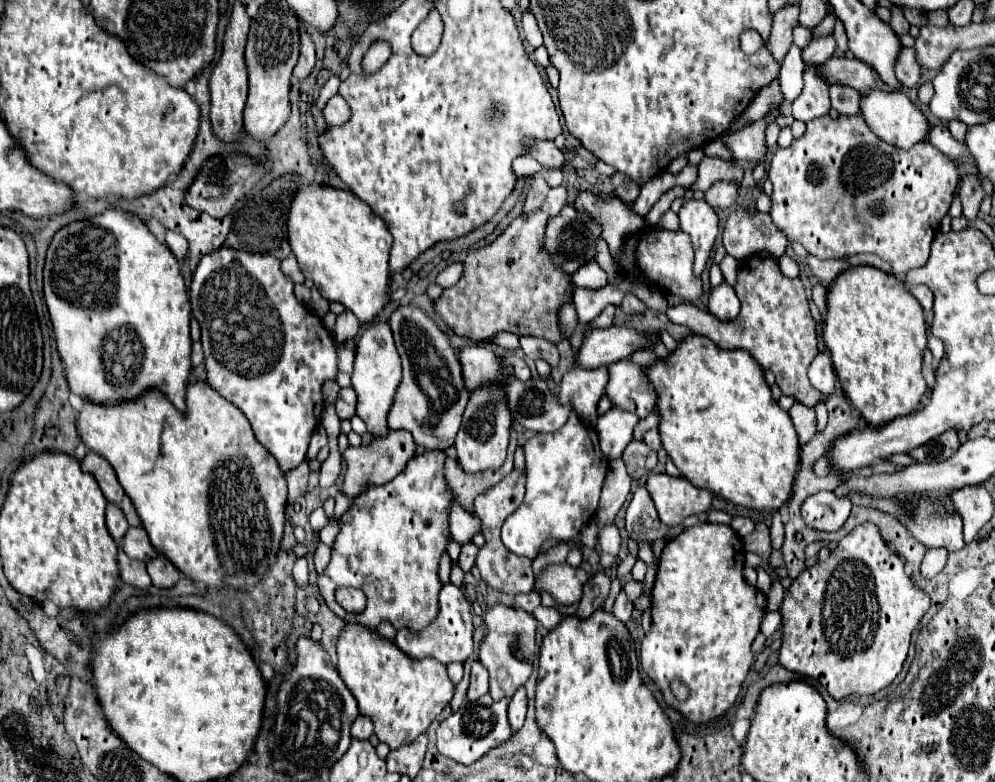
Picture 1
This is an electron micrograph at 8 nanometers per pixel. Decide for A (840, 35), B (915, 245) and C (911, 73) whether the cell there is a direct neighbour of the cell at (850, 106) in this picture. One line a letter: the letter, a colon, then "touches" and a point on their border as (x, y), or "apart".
A: apart
B: touches (849, 115)
C: apart

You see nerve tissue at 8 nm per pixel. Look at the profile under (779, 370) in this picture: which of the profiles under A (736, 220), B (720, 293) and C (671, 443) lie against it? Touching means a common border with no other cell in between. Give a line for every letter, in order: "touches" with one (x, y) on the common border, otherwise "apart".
A: touches (748, 255)
B: touches (739, 308)
C: touches (731, 349)

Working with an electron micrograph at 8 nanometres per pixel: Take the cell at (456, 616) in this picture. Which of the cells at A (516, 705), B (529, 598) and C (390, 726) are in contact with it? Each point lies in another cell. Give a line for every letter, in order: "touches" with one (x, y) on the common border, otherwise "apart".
A: apart
B: apart
C: touches (419, 658)

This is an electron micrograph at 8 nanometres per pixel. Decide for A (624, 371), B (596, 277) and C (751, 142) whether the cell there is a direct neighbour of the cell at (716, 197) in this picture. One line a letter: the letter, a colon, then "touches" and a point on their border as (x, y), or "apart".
A: apart
B: apart
C: apart

